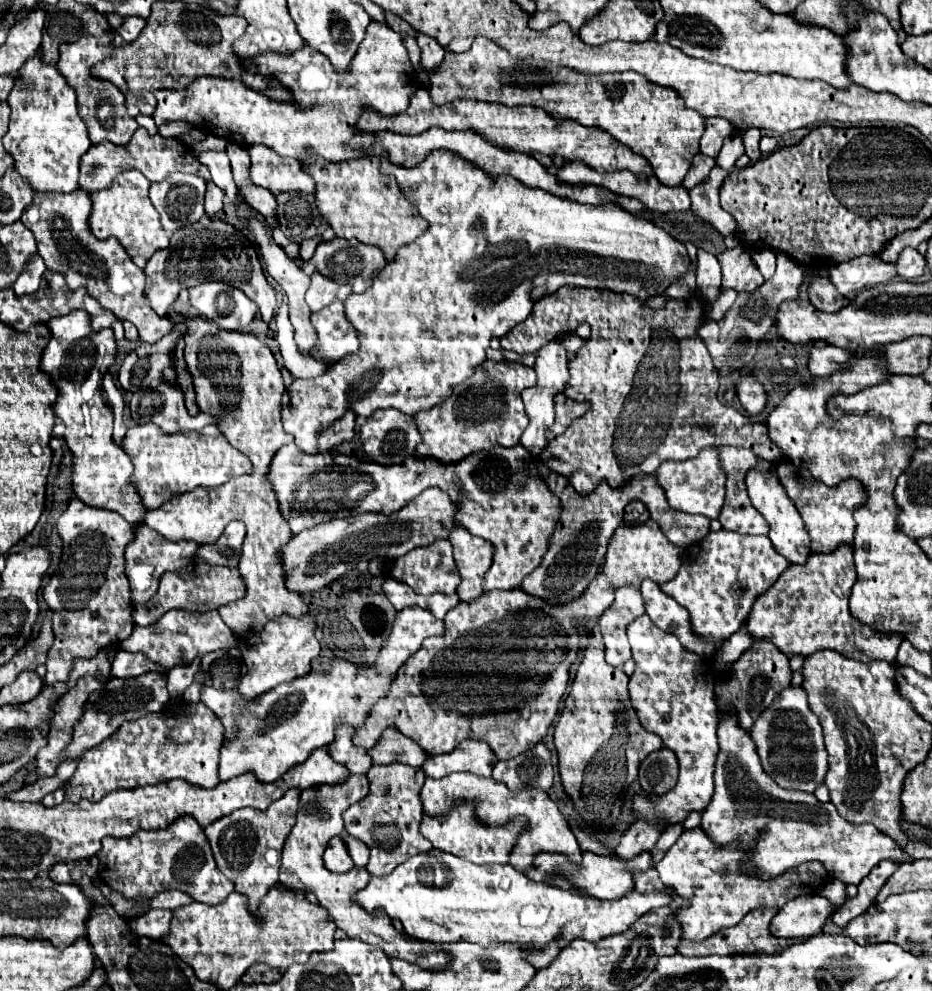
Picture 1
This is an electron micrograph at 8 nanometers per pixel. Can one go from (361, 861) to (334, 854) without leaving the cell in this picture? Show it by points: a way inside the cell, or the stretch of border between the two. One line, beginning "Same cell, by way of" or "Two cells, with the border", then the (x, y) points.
Two cells, with the border (341, 836), (343, 838), (343, 841), (345, 841), (345, 845), (347, 845), (349, 855), (351, 856), (352, 862), (354, 862), (355, 867)

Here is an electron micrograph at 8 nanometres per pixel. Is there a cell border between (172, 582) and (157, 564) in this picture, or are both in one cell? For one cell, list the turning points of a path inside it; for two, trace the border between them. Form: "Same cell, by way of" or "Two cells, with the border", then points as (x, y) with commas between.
Two cells, with the border (134, 604), (146, 603), (158, 591), (160, 578), (164, 574), (178, 571), (180, 568), (187, 568), (190, 562), (197, 557)

